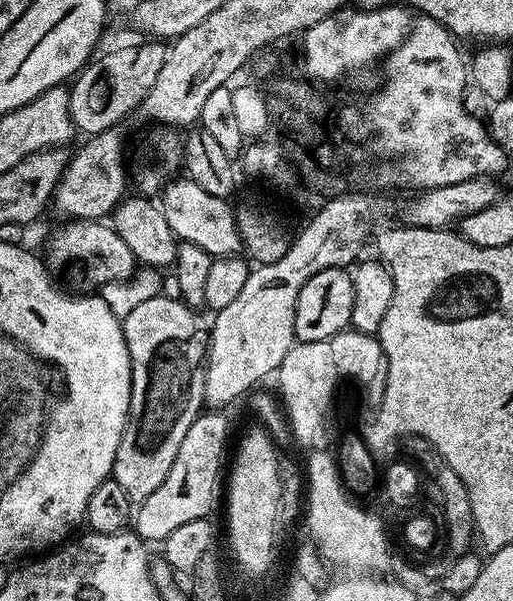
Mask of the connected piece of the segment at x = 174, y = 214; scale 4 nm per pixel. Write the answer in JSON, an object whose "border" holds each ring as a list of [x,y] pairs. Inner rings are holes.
{"border":[[[185,175],[170,180],[164,189],[165,194],[159,201],[166,215],[167,227],[171,227],[178,242],[195,243],[195,247],[203,247],[203,251],[207,251],[214,259],[231,257],[242,252],[237,213],[229,206],[230,202],[226,198],[203,191],[199,183],[189,180]]]}

